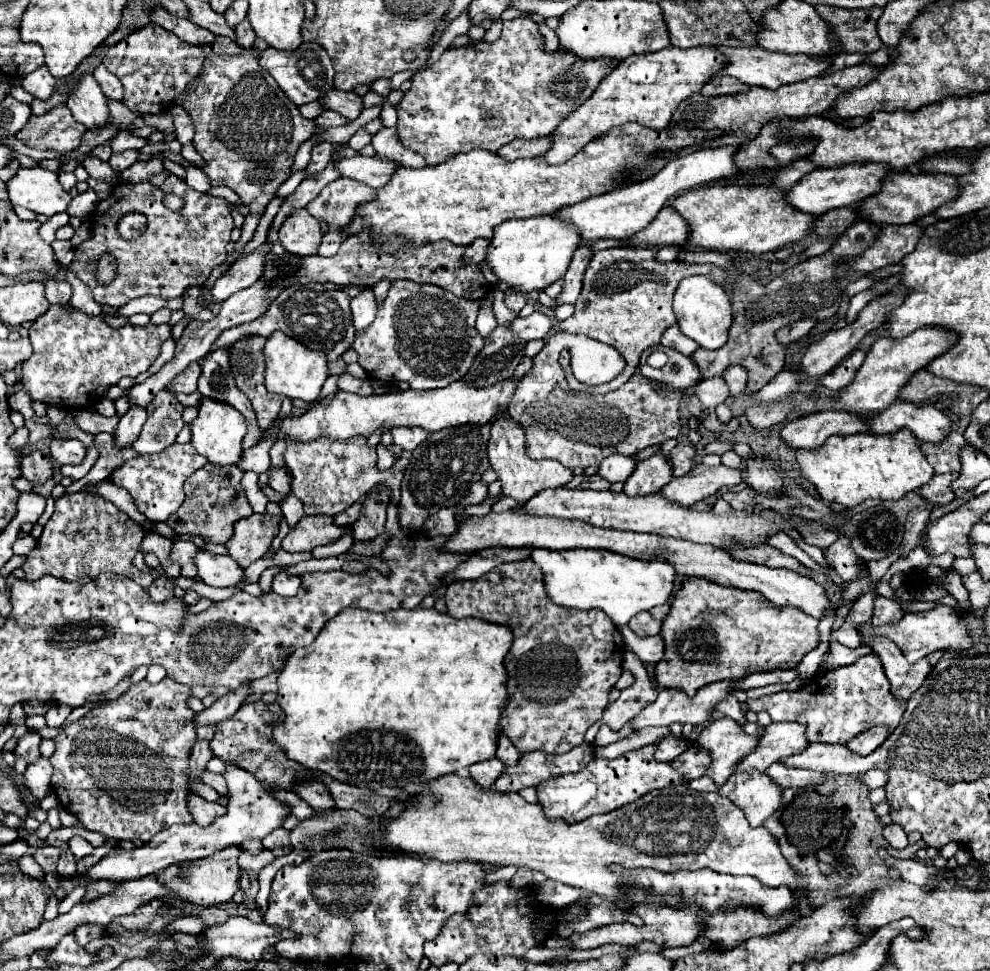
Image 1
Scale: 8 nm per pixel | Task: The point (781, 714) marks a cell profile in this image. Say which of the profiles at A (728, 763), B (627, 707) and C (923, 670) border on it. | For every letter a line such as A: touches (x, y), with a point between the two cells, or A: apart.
A: apart
B: apart
C: touches (887, 678)

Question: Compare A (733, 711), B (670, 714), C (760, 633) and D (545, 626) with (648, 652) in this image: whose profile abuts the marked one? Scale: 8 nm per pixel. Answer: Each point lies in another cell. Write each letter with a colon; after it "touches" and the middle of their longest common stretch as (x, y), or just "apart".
A: apart
B: apart
C: touches (664, 649)
D: touches (623, 637)

